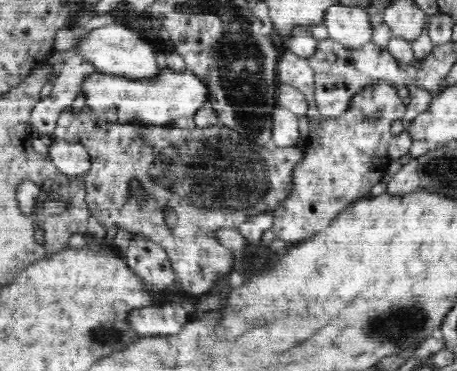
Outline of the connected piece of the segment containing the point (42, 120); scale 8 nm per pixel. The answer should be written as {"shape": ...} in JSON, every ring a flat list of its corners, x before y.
{"shape":[[73,55,69,59,62,59,64,63,58,67,58,76,56,82,53,83,50,94,42,98,31,111,31,124,38,129,39,136,52,137,56,122,60,112,63,112,68,106,72,105,76,95,78,95,78,83,82,83,91,73,97,71,92,63,81,55]]}

